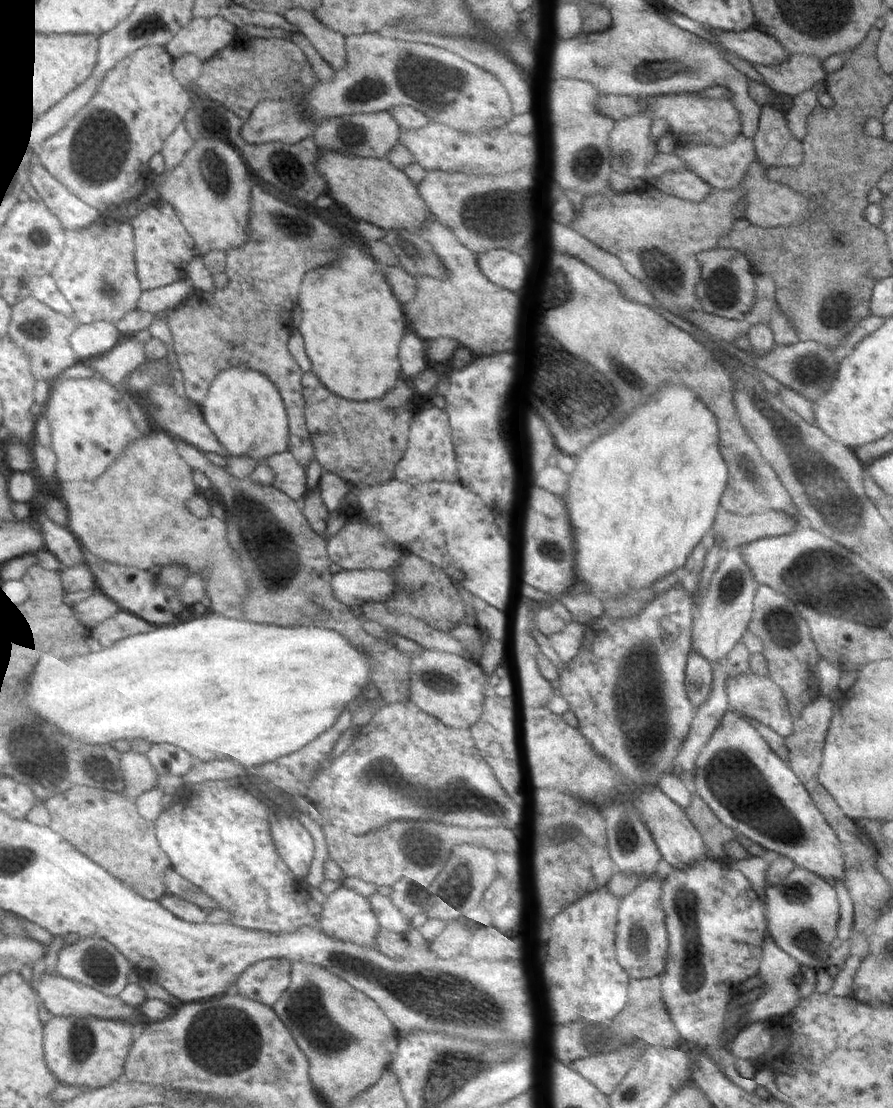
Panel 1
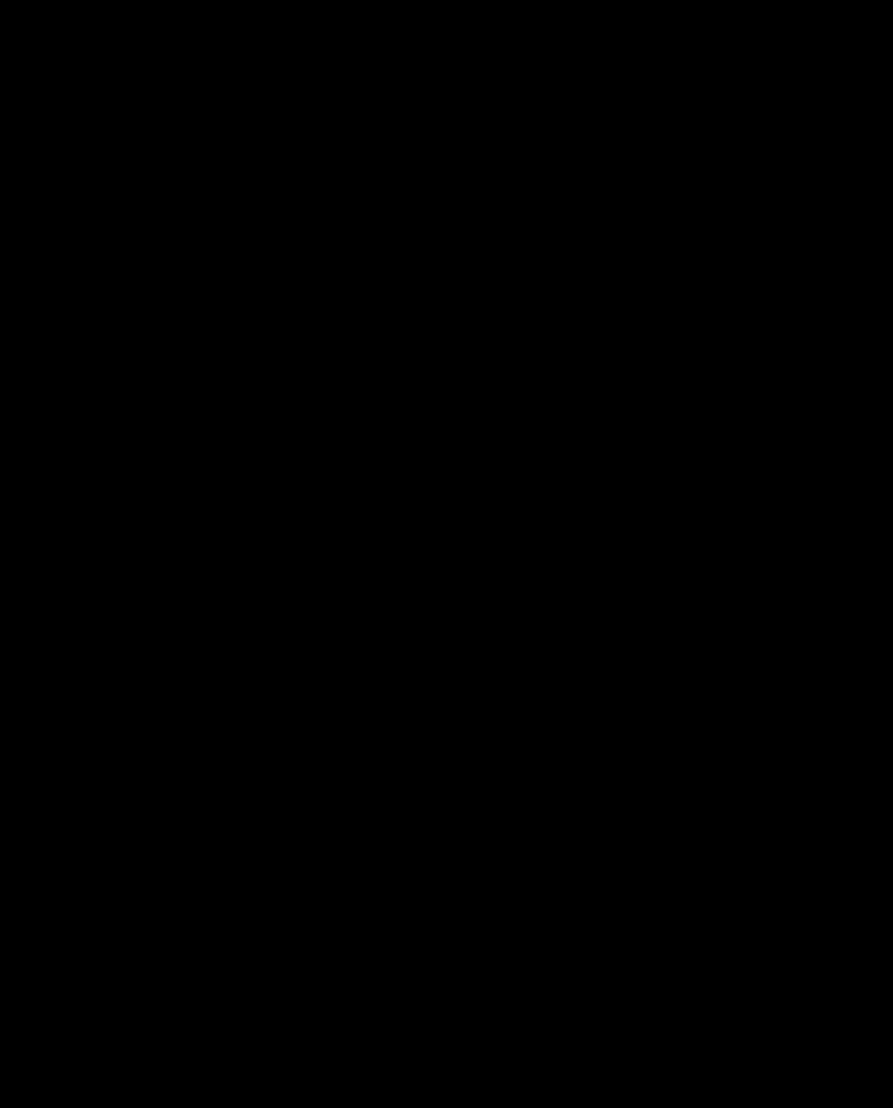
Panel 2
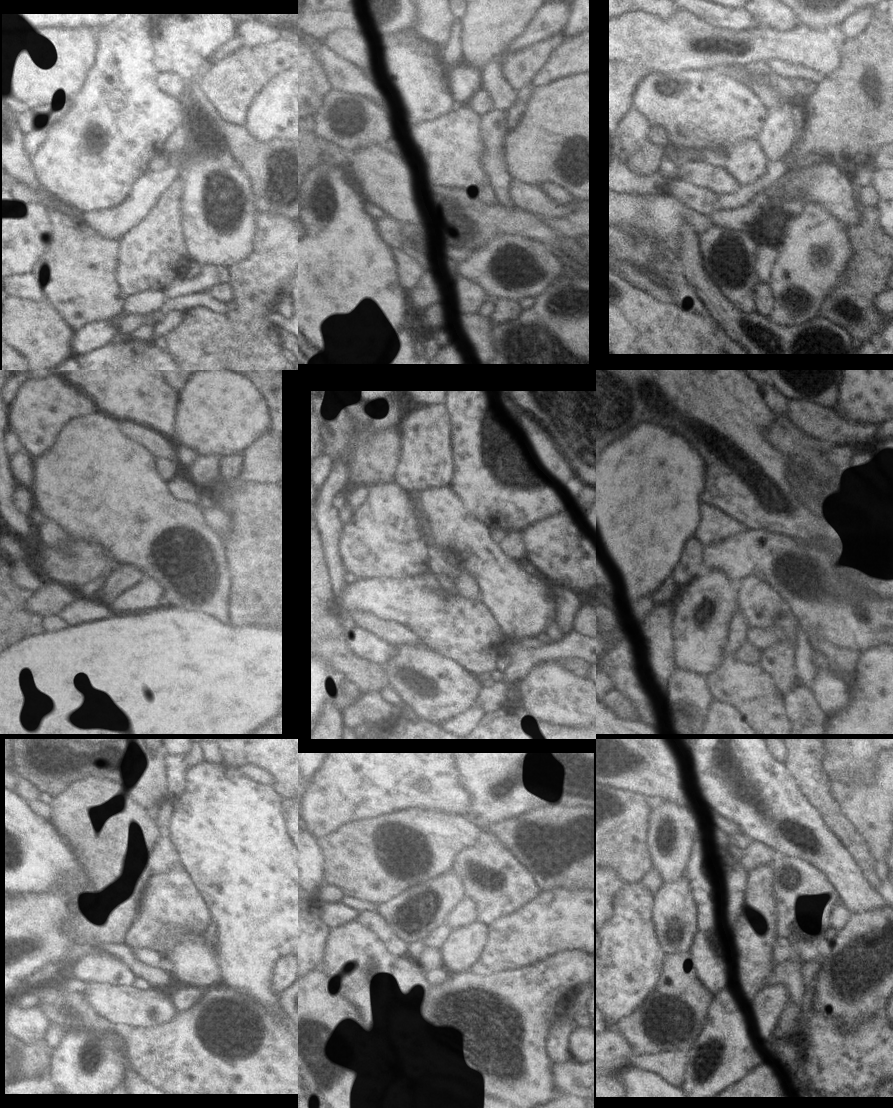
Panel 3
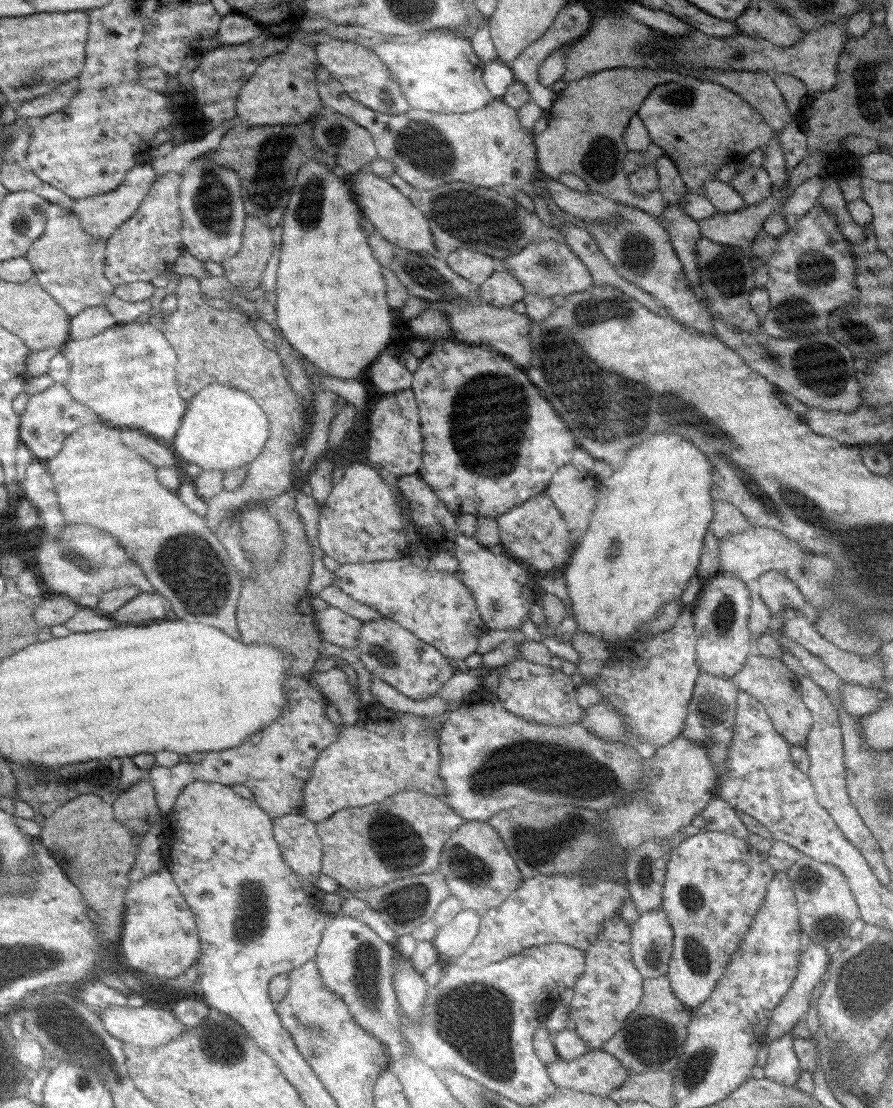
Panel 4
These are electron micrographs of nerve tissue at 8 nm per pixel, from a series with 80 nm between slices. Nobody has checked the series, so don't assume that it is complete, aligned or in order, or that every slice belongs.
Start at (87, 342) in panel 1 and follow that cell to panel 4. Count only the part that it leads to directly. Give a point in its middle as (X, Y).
(91, 321)

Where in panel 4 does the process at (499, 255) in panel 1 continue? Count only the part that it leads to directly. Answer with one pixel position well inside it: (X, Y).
(475, 268)

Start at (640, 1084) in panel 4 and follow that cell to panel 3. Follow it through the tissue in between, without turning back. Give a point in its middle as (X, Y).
(670, 1066)

